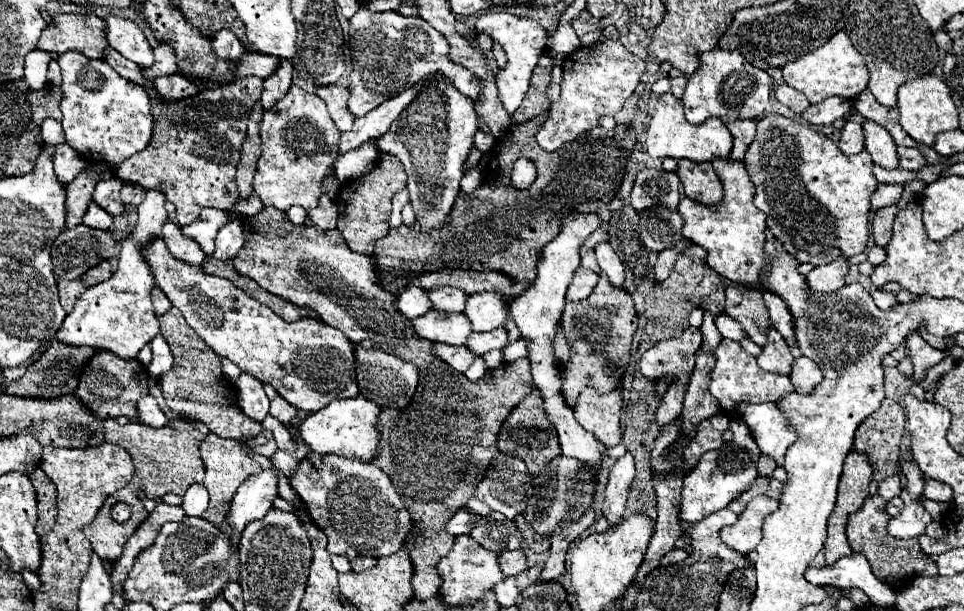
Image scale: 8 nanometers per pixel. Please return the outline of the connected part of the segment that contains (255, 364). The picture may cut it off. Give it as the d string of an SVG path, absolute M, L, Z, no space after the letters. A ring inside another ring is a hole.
M157 238L143 246L145 262L151 268L155 284L165 292L175 308L181 310L187 324L217 354L263 384L271 384L281 398L297 410L313 414L331 400L353 398L359 394L355 382L355 356L351 340L325 322L303 318L285 322L267 306L247 296L231 282L219 276L203 274L201 266L189 266L171 258L165 242Z

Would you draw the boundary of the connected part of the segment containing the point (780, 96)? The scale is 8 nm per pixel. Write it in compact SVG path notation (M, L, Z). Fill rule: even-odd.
M779 82L779 84L775 84L775 96L777 96L777 100L781 102L781 104L785 104L785 106L789 106L795 114L801 114L807 106L809 106L809 102L807 102L807 98L801 94L801 92L797 92L795 88L791 88L791 86L787 86L785 82Z

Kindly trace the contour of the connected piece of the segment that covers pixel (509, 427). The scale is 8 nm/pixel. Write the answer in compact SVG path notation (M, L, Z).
M531 390L531 394L523 398L507 416L499 432L499 450L521 458L527 464L529 474L537 474L543 468L543 464L561 454L555 428L551 426L551 422L547 422L547 416L543 414L543 402L539 398L539 390Z

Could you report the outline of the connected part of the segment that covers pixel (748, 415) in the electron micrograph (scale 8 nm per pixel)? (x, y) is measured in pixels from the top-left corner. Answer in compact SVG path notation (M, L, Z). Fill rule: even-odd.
M775 402L751 404L745 408L741 420L751 428L759 450L767 452L779 466L783 466L783 456L797 440L797 432L789 426L779 406Z

